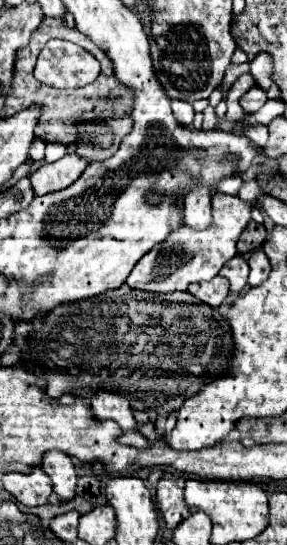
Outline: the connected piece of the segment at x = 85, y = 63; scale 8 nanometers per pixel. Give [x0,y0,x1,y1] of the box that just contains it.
[34,40,100,88]

